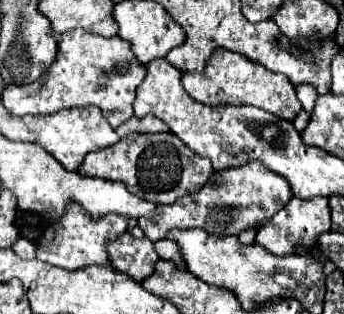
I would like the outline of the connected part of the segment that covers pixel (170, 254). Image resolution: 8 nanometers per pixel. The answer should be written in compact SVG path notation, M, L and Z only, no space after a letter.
M159 240L159 242L154 243L155 250L160 259L172 260L178 269L186 270L186 264L181 258L181 252L177 250L177 244L172 240Z

